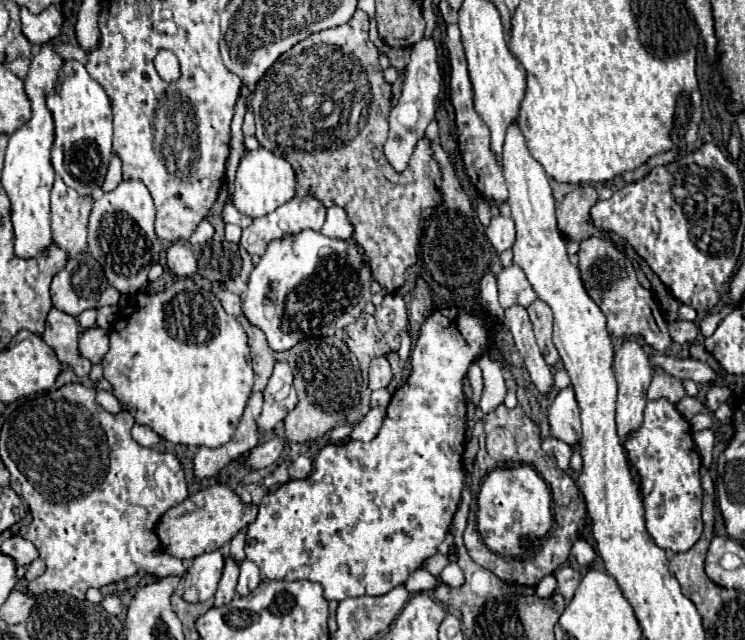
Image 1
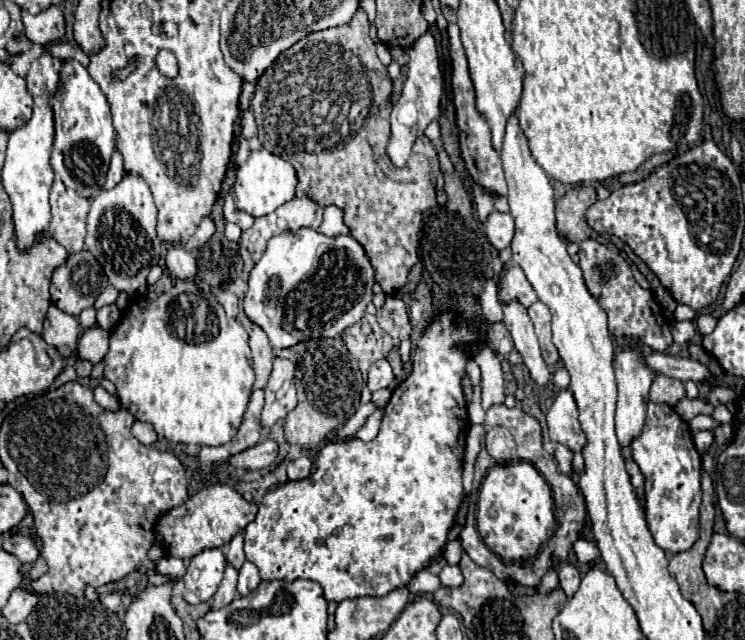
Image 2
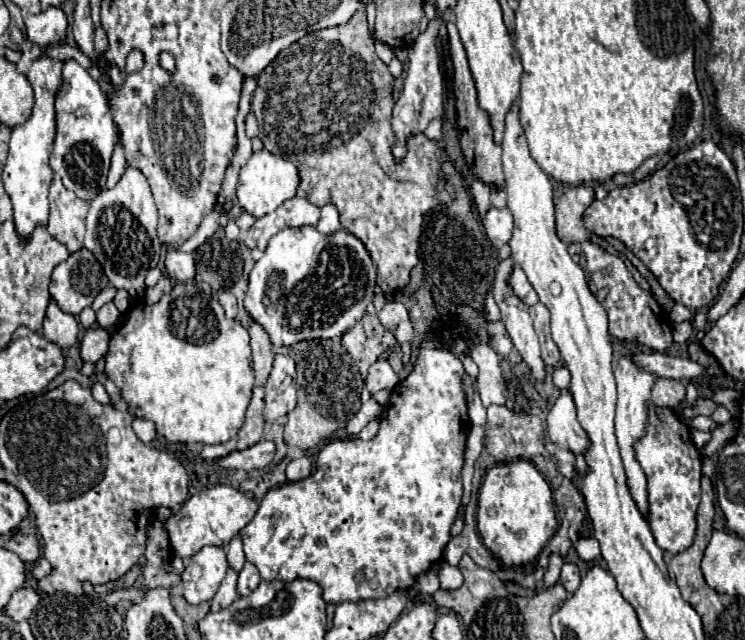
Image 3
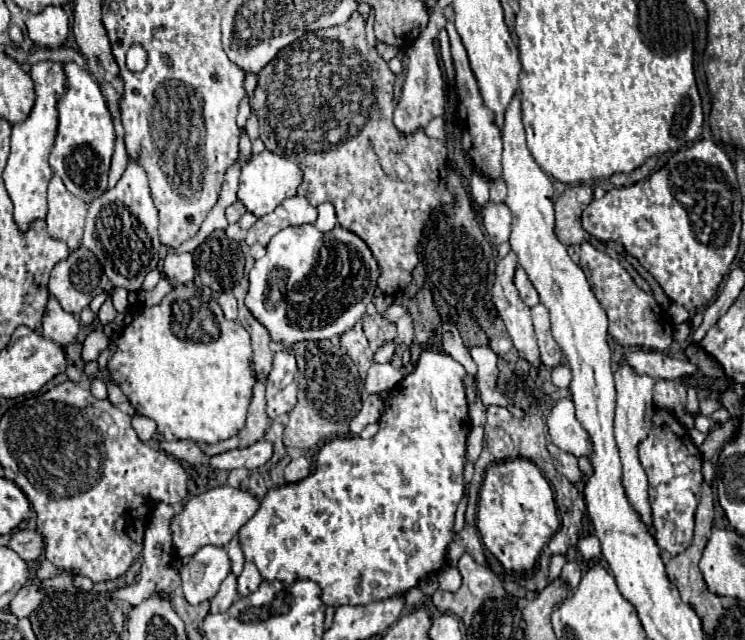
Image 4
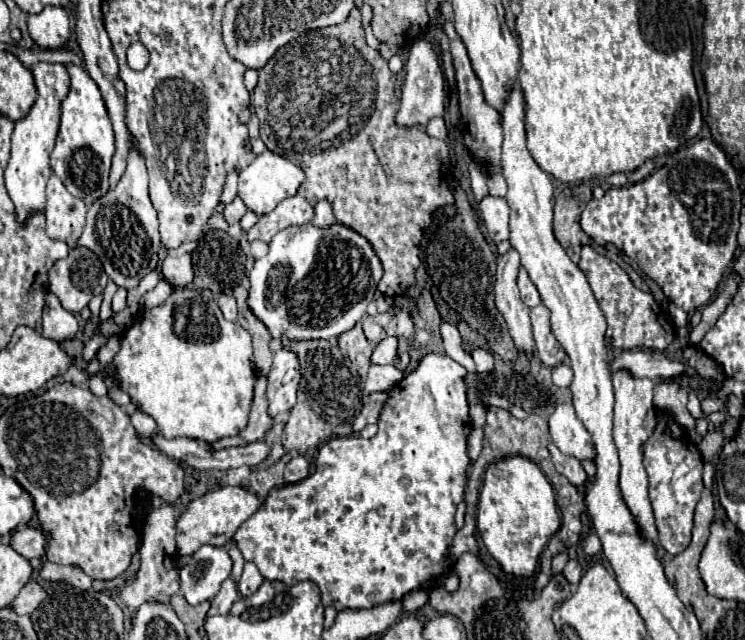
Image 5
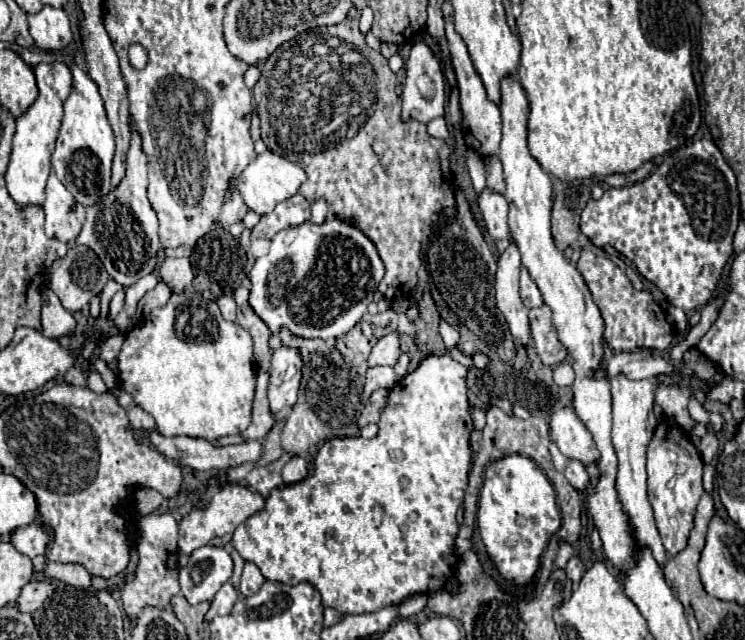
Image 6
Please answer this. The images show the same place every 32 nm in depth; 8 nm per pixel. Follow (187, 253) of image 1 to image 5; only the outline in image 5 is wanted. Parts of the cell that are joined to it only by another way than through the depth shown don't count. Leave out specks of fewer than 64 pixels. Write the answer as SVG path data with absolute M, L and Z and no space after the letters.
M190 254L182 256L166 256L162 264L162 276L168 280L172 286L184 286L190 284L194 278L194 268L192 268L192 258Z

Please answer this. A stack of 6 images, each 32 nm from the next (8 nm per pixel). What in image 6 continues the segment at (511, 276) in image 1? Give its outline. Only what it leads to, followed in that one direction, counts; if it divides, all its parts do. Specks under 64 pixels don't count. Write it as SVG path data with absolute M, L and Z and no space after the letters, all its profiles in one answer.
M522 268L522 272L520 272L520 296L522 296L522 302L528 308L536 308L536 306L544 304L542 296L540 296L540 290L532 282L532 278L530 278L530 274L528 274L526 268Z

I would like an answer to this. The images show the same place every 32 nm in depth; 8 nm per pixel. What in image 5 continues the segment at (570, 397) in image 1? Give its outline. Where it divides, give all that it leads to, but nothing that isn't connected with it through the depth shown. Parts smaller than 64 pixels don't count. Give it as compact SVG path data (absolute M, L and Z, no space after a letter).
M570 402L558 404L548 424L550 424L550 438L560 448L560 452L576 456L578 460L592 460L596 456L592 436L576 418L574 406Z

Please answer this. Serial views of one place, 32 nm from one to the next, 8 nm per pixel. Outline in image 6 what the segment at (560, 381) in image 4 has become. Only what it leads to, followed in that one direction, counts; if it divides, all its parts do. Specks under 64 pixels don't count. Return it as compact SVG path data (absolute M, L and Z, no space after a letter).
M562 362L558 366L554 366L554 382L558 386L570 386L574 380L574 370L568 362Z

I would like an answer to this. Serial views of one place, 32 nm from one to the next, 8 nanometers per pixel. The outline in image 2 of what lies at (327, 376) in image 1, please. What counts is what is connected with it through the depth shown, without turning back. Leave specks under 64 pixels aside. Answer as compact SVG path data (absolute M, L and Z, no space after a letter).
M340 338L302 340L292 348L276 350L276 356L292 360L296 366L294 380L298 390L298 406L286 416L286 440L302 448L316 446L322 438L340 428L360 406L362 374L358 362Z

